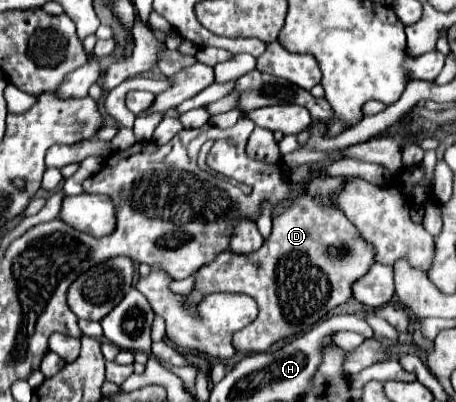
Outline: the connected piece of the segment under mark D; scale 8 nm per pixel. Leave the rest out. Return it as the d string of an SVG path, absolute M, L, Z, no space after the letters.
M343 176L313 178L309 182L307 194L293 200L293 204L283 214L273 218L273 232L255 254L237 256L225 250L211 264L203 266L195 274L197 282L195 282L195 290L187 296L189 302L195 302L199 294L211 294L211 292L239 292L251 296L257 302L259 316L249 326L239 330L239 334L235 334L235 348L239 352L247 352L247 354L267 352L271 344L275 344L277 340L307 330L323 316L327 316L329 310L333 310L339 304L345 304L353 296L351 286L359 278L363 278L363 274L367 274L367 270L375 264L375 248L359 236L359 230L345 218L343 212L335 210L329 204L331 200L327 196L335 194L335 190L339 190L343 182L345 182Z

